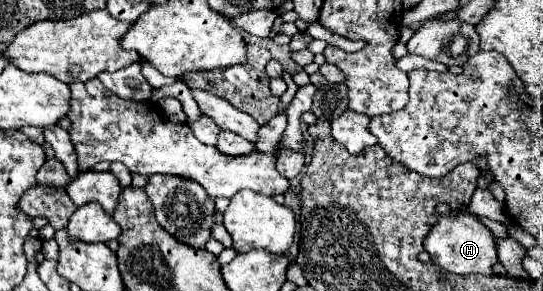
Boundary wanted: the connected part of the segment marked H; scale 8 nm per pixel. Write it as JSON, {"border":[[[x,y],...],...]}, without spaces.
{"border":[[[467,207],[453,211],[457,217],[445,217],[437,213],[437,223],[425,239],[425,251],[431,255],[431,261],[441,269],[455,275],[491,275],[491,267],[497,263],[497,249],[493,247],[493,233],[467,211]]]}

